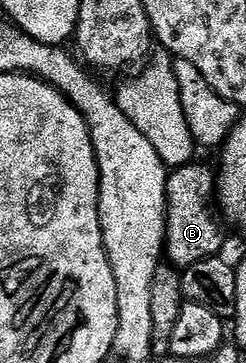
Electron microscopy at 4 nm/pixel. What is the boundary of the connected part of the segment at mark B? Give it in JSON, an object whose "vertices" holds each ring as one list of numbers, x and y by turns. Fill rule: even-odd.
{"vertices":[[193,160,175,167,168,175,168,224,164,228,166,258,177,268,198,264,203,258,215,258,224,246,224,230,218,217,218,174,215,169]]}

